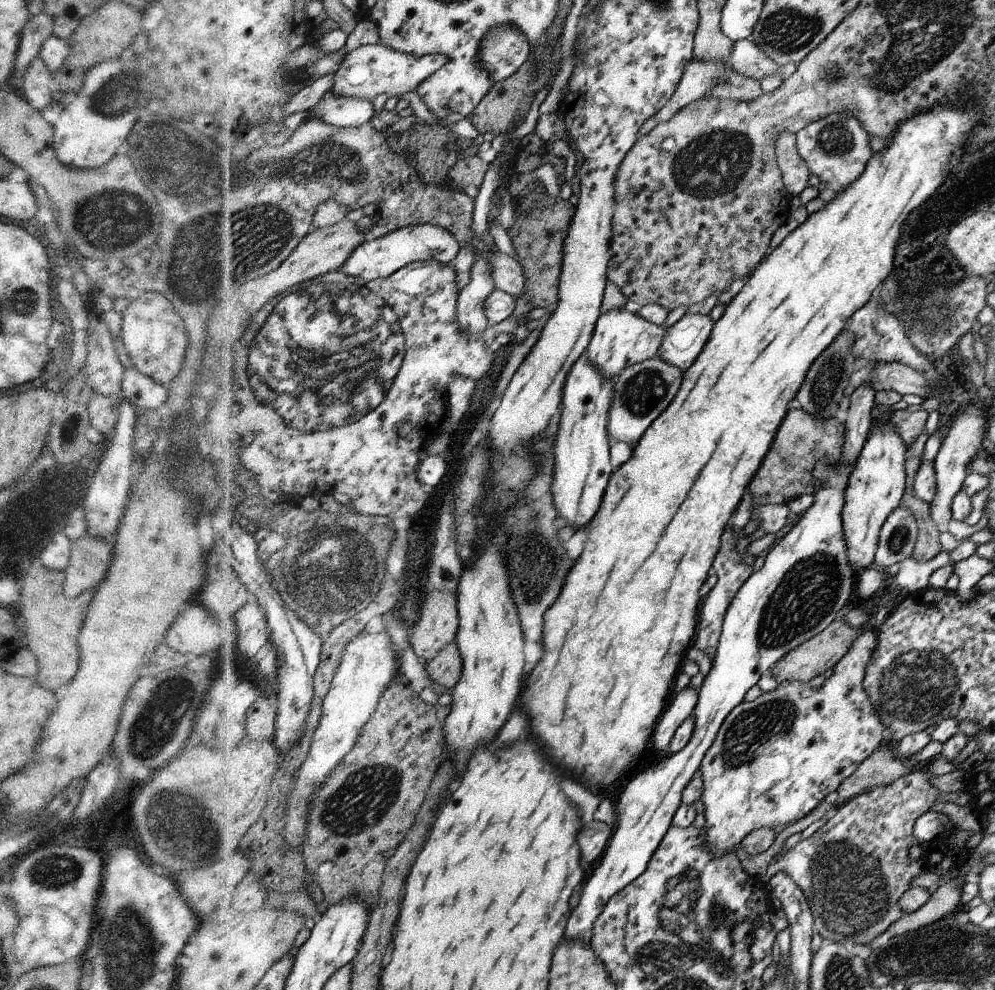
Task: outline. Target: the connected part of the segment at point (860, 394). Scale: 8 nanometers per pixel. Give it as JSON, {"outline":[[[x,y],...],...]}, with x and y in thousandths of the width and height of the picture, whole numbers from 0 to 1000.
{"outline":[[[872,386],[859,392],[855,398],[854,410],[846,419],[849,431],[849,445],[846,452],[848,469],[858,471],[862,460],[873,441],[876,431],[876,412],[879,411],[878,399],[880,394]]]}

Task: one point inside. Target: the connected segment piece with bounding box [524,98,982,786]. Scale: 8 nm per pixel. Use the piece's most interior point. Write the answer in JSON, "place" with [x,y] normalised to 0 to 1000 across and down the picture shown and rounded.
{"place":[617,644]}

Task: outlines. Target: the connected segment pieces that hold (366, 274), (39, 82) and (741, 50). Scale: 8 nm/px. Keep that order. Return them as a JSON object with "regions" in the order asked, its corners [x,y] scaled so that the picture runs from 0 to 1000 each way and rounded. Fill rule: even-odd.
{"regions":[[[[432,225],[408,228],[384,240],[375,243],[369,242],[356,255],[356,259],[345,269],[344,273],[348,277],[376,284],[390,281],[417,265],[439,263],[446,267],[455,266],[463,257],[464,252],[463,242],[460,242],[460,239],[446,228]]],[[[40,57],[32,59],[22,79],[24,80],[20,89],[22,98],[32,109],[41,112],[42,109],[54,104],[57,96],[50,91],[53,75],[46,69]]],[[[746,39],[737,43],[737,51],[733,57],[735,69],[743,76],[766,81],[782,73],[786,81],[792,80],[801,71],[801,65],[792,63],[783,67],[780,62],[770,57],[758,41]]]]}

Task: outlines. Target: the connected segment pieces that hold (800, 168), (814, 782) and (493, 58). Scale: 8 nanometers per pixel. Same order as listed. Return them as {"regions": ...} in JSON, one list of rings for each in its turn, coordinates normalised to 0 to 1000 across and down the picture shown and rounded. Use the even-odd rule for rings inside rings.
{"regions":[[[[786,133],[780,144],[781,165],[788,177],[789,189],[796,198],[802,198],[812,188],[814,176],[810,164],[802,156],[800,136]]],[[[878,635],[867,637],[822,697],[811,689],[785,689],[779,697],[767,700],[757,709],[746,708],[737,715],[736,721],[725,731],[720,749],[713,756],[704,776],[707,790],[704,809],[709,814],[708,836],[714,861],[730,865],[738,862],[763,836],[779,838],[782,832],[792,834],[802,830],[884,754],[890,732],[868,692],[881,651]]],[[[503,24],[487,36],[480,61],[496,84],[509,81],[531,61],[531,36],[517,24]]]]}

